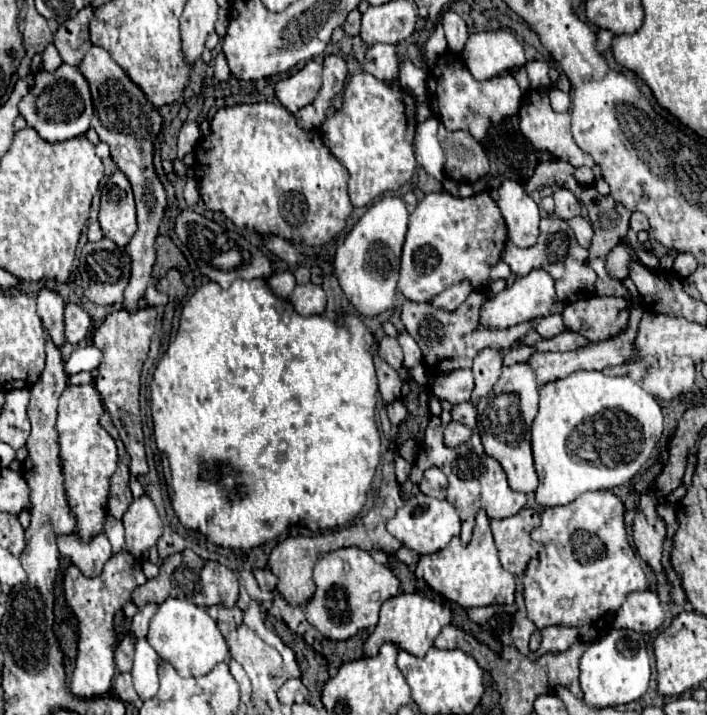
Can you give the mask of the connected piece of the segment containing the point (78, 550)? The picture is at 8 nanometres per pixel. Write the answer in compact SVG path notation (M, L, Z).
M78 533L70 535L58 535L58 549L64 557L68 557L86 577L100 575L104 563L112 555L112 547L104 533L98 533L90 537L88 541L82 541Z

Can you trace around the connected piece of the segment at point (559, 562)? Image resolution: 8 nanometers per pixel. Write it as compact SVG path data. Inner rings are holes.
M590 491L582 493L568 505L546 507L542 511L542 523L532 531L532 537L544 543L544 553L540 555L540 559L532 559L528 563L522 583L526 613L536 629L544 629L550 625L574 625L578 627L580 637L592 643L612 629L614 615L630 593L648 589L648 579L628 543L628 535L624 529L624 505L610 491Z

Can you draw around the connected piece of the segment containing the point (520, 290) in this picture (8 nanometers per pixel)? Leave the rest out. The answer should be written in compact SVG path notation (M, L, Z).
M534 269L524 277L518 277L510 287L506 287L502 293L490 297L490 301L482 307L482 323L490 329L504 329L518 325L522 321L532 321L536 317L550 315L550 309L556 303L556 289L554 279L546 269Z

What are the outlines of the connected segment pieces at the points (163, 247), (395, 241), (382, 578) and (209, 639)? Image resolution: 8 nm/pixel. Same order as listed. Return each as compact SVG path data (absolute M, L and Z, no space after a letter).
M158 235L156 237L156 263L154 263L154 277L160 279L162 275L166 275L168 269L176 267L178 271L186 271L188 263L182 255L182 251L174 245L174 241L168 235Z
M386 195L376 199L358 219L344 243L336 249L334 273L348 301L360 315L374 317L394 305L396 281L400 269L400 251L408 229L408 209L400 197Z
M342 547L318 559L314 567L314 583L314 597L304 605L306 619L324 637L334 641L350 639L358 631L374 627L378 623L382 603L398 595L400 589L400 583L390 567L376 563L370 553L360 547Z
M166 599L150 621L148 643L156 649L162 661L168 661L182 677L200 677L210 673L218 663L230 661L228 643L218 623L208 615L204 607L198 607L182 599Z

